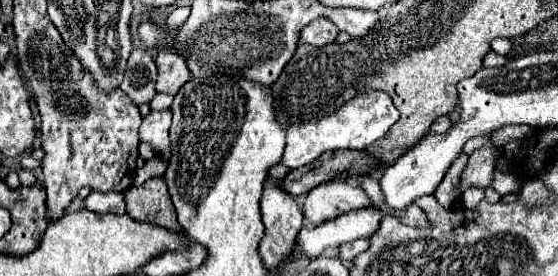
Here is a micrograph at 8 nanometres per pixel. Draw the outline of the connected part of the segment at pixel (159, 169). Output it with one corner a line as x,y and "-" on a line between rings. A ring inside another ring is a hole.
152,158
142,168
136,170
136,180
144,182
144,180
150,180
150,178
162,176
164,170
166,170
166,162
160,162
160,158

